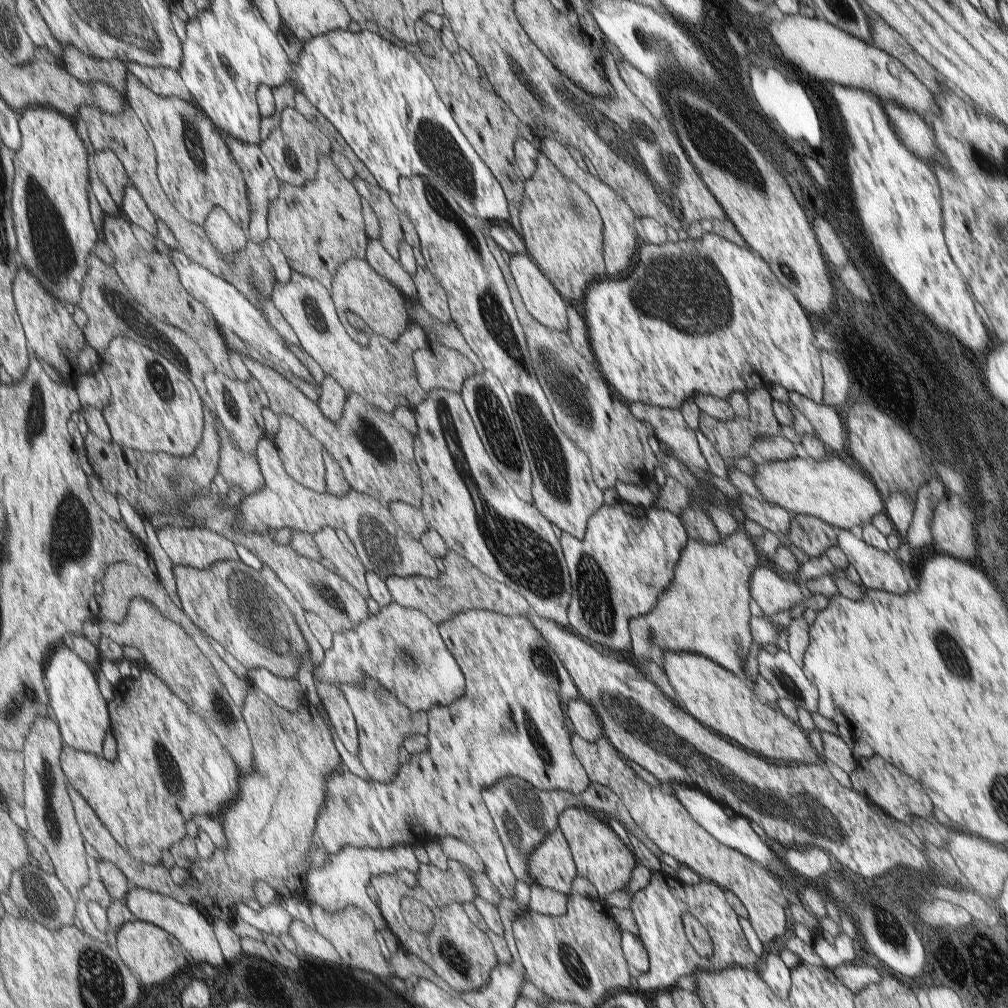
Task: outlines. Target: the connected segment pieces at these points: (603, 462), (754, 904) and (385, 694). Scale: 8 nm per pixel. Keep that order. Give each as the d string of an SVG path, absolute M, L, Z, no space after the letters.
M487 226L484 229L486 235L486 242L490 252L492 252L508 288L512 296L512 302L516 310L516 314L519 318L520 324L522 325L521 331L524 331L527 347L532 359L533 369L539 380L540 386L545 392L554 419L558 424L558 427L566 434L566 437L573 441L577 447L580 447L588 456L590 460L590 469L592 470L592 477L594 483L600 490L606 490L606 488L614 488L618 482L624 482L624 484L647 484L649 481L654 479L654 470L660 466L658 459L654 455L654 452L648 444L648 438L654 436L654 428L646 428L646 422L638 420L636 416L632 416L628 406L624 405L620 398L613 394L610 390L610 384L606 382L606 378L602 376L599 368L595 364L590 364L580 352L576 351L576 348L572 347L572 340L565 332L558 332L551 328L542 326L530 314L522 300L521 294L516 286L514 277L512 276L508 262L504 261L502 257L501 248L492 240L490 233L488 232Z
M576 733L574 746L576 756L587 771L591 783L600 783L613 790L614 794L624 802L634 822L664 854L669 854L681 865L691 868L702 880L716 882L718 886L723 886L738 896L748 910L748 918L754 932L765 946L772 938L784 934L786 930L784 906L788 902L782 896L780 882L772 874L768 874L760 864L754 862L754 859L750 860L740 851L724 843L720 844L719 839L708 834L708 831L688 814L688 810L680 804L679 798L676 798L674 793L662 794L659 787L650 788L650 784L644 782L618 752L614 752L615 746L612 746L606 737L591 743Z
M359 674L357 684L341 684L341 686L356 714L356 722L359 723L358 756L362 766L370 779L380 783L392 782L402 767L398 762L398 752L404 740L411 736L427 736L429 731L427 712L408 710L400 700L396 700L396 696L392 696L382 684L378 684L370 676Z

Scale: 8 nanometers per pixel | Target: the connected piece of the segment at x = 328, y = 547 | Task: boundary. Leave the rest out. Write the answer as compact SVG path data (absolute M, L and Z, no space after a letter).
M328 526L328 528L320 530L314 537L321 549L321 554L334 564L338 574L348 578L348 582L353 584L364 598L370 598L364 565L346 548L346 544L340 540L338 532L332 526Z

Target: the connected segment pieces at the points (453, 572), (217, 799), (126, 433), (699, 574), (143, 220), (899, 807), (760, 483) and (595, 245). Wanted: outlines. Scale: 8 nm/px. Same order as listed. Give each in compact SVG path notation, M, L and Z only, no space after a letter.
M449 551L444 558L449 562L446 571L440 578L432 580L423 576L409 576L402 578L390 575L384 581L390 591L392 600L404 608L415 608L426 614L434 624L450 620L453 616L467 610L487 610L508 616L524 616L531 611L525 598L515 593L512 588L486 576L474 564L463 556Z
M132 663L132 681L123 680L115 689L116 701L112 703L111 716L112 716L112 729L115 738L117 739L117 759L114 762L102 758L97 754L90 754L89 752L82 752L82 750L76 750L71 746L65 745L64 754L62 754L62 764L66 774L68 775L69 782L72 786L78 788L78 792L88 799L88 802L92 804L96 814L102 818L102 822L108 826L108 828L114 833L114 838L122 844L124 850L128 850L134 858L140 860L140 862L146 862L152 866L160 866L162 863L162 852L164 850L170 852L170 848L178 842L182 842L184 838L188 838L189 835L186 832L186 822L191 820L195 816L208 816L212 818L220 818L224 811L224 802L230 802L238 796L240 792L240 770L230 754L230 750L226 748L223 743L223 739L218 738L211 726L207 723L203 715L200 715L195 711L183 698L180 698L176 691L172 690L171 686L168 686L167 682L164 682L160 678L159 674L156 674L150 667L144 665L143 667L137 666Z
M117 336L110 344L110 348L104 354L100 353L100 356L102 358L100 368L107 374L113 388L113 400L102 412L108 420L115 441L126 448L134 448L140 452L168 452L178 458L196 454L196 450L204 442L207 428L206 400L200 394L196 383L178 366L174 366L164 354L128 336Z
M709 470L708 479L713 486L716 486L722 492L724 498L728 498L732 502L729 508L737 521L738 530L734 534L722 537L718 544L698 542L691 535L688 535L688 542L680 552L681 557L679 564L676 565L672 584L668 586L668 590L664 590L664 594L660 594L659 601L656 602L656 608L650 614L647 614L646 617L636 618L636 626L634 627L636 654L632 654L632 658L636 660L635 666L646 666L648 662L656 662L660 668L663 668L664 654L668 652L686 652L686 654L702 654L706 658L712 659L712 662L719 663L720 666L731 671L732 674L744 675L744 664L746 664L748 658L750 642L753 641L750 634L748 634L750 576L754 576L752 572L758 566L758 554L756 554L756 548L754 548L752 540L744 532L746 516L736 504L740 492L728 482L727 478L720 478Z
M133 182L128 186L123 210L131 222L144 228L152 235L158 234L159 220L154 212L152 212L148 202L144 200L142 192L138 190L138 187L134 185Z
M876 754L870 758L861 758L857 761L857 768L854 774L849 774L852 786L860 794L867 793L872 801L876 802L882 810L885 810L892 818L910 825L910 818L918 816L926 818L932 812L932 802L925 790L922 790L919 782L912 780L904 771L898 770L884 758Z
M801 453L785 461L765 461L755 465L752 482L762 492L763 499L789 513L813 516L837 530L858 532L858 524L868 524L874 514L884 512L875 482L860 468L846 464L842 455L826 460L812 460Z
M538 152L536 172L524 181L522 234L528 255L569 304L584 302L588 286L607 277L603 259L604 224L595 202Z

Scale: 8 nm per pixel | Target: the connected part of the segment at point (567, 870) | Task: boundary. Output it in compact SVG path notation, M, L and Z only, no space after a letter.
M555 828L526 856L526 868L532 882L568 895L576 876L572 855L566 835L561 828Z

